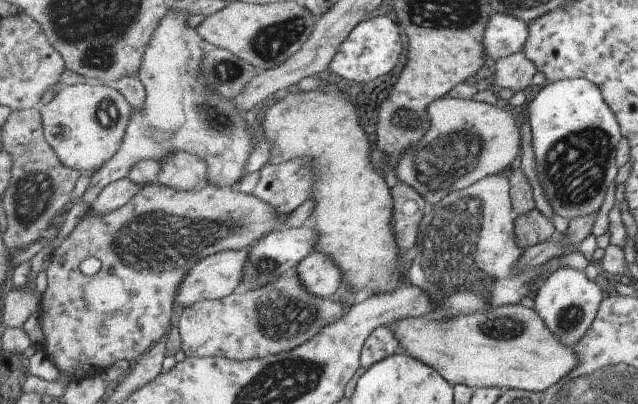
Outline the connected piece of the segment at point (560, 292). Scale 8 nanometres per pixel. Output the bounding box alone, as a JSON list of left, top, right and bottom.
[534,267,607,347]

